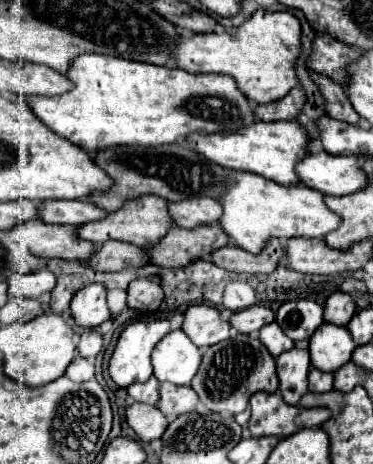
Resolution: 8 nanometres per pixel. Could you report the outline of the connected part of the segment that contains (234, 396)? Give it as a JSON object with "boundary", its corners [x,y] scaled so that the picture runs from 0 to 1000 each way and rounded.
{"boundary":[[[635,722],[630,731],[566,744],[544,765],[528,808],[512,821],[512,834],[534,851],[534,864],[550,873],[550,881],[614,894],[657,886],[678,847],[737,847],[743,830],[748,821],[737,804],[737,774],[721,765],[721,756],[689,731],[689,722]]]}

